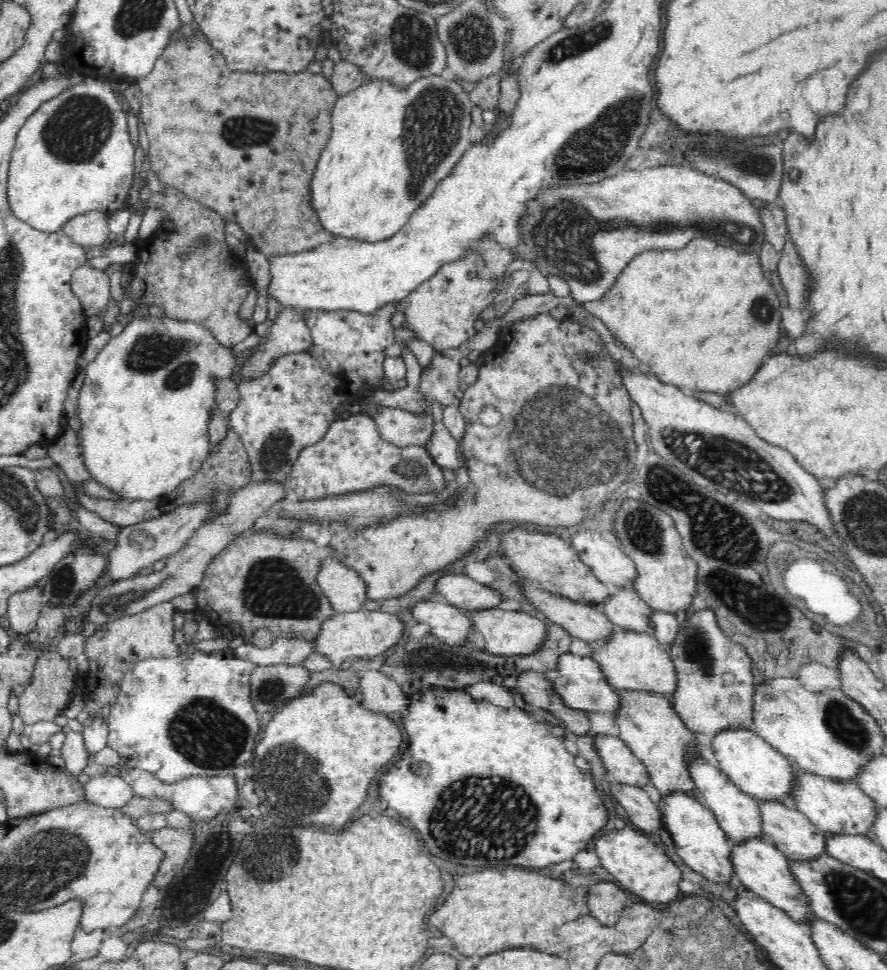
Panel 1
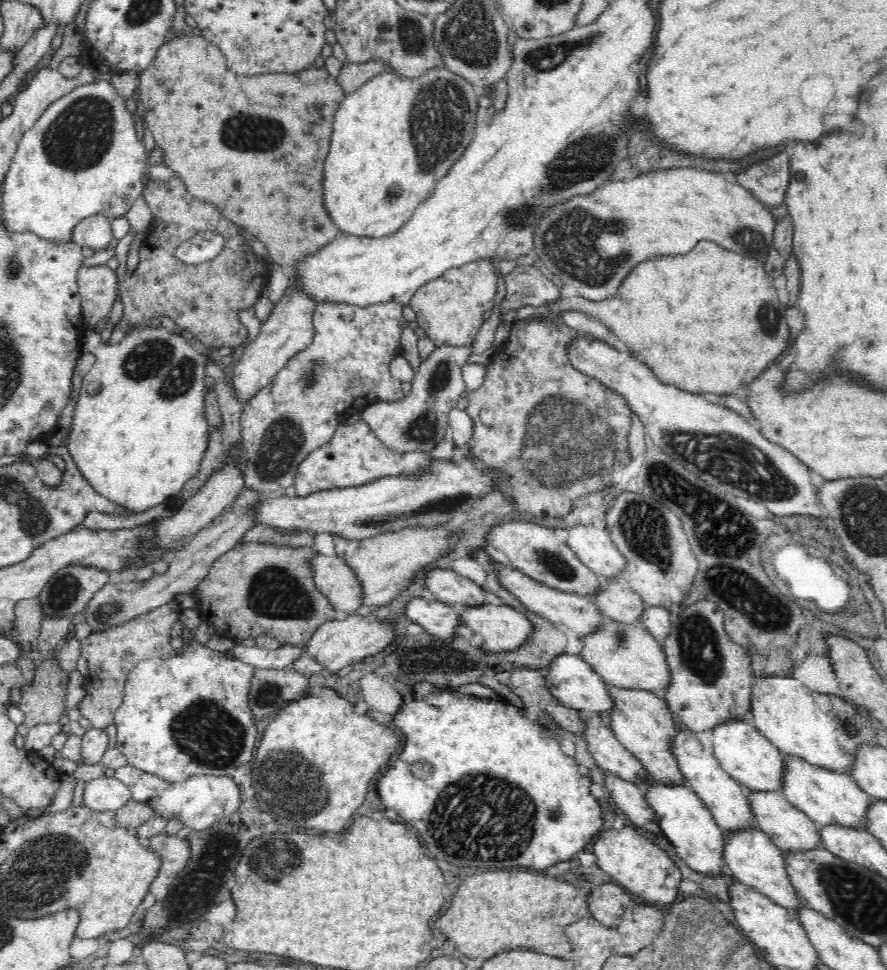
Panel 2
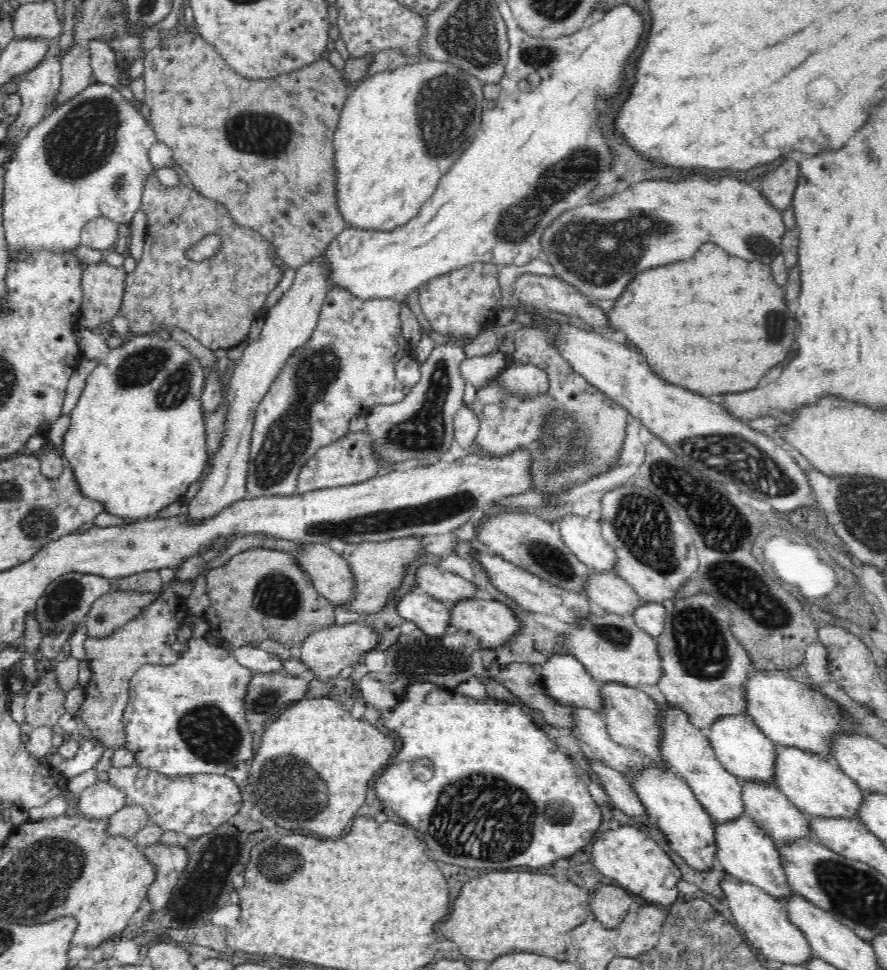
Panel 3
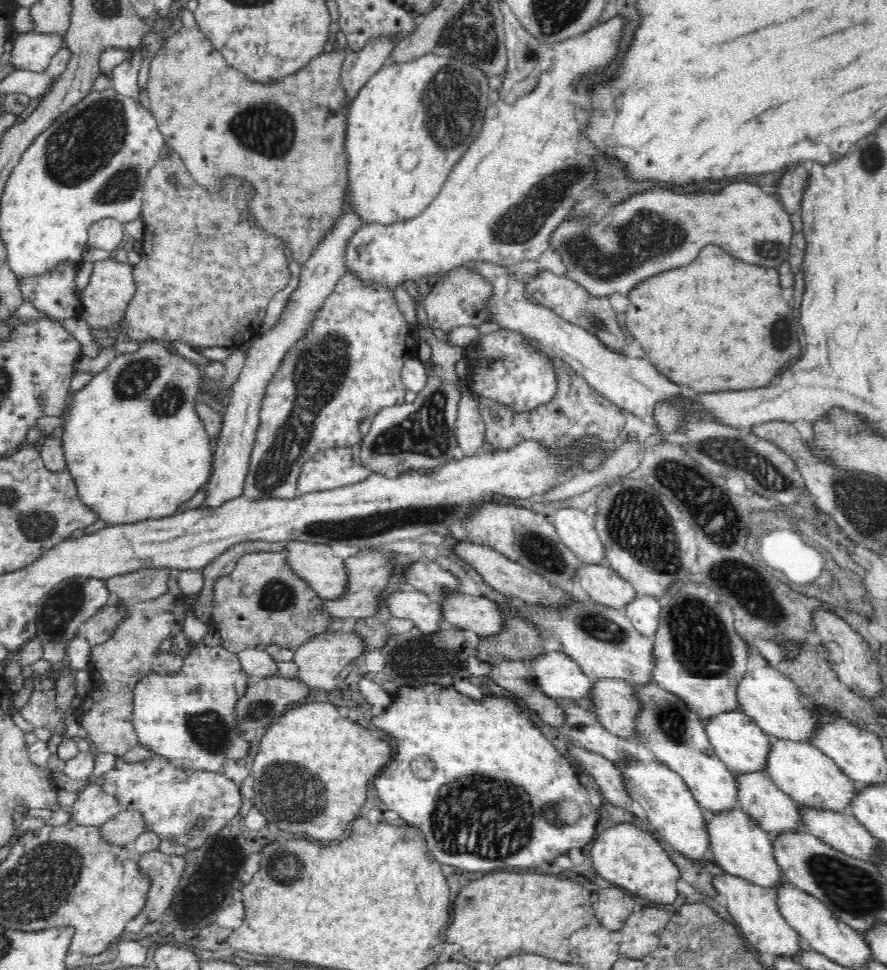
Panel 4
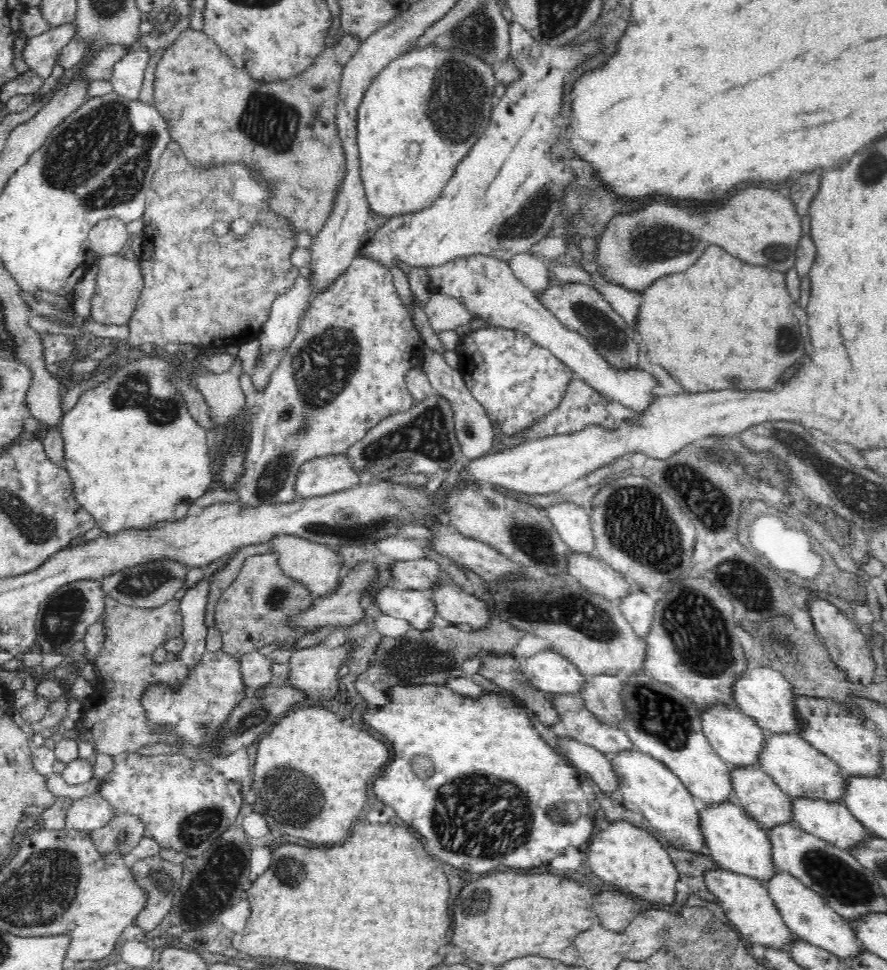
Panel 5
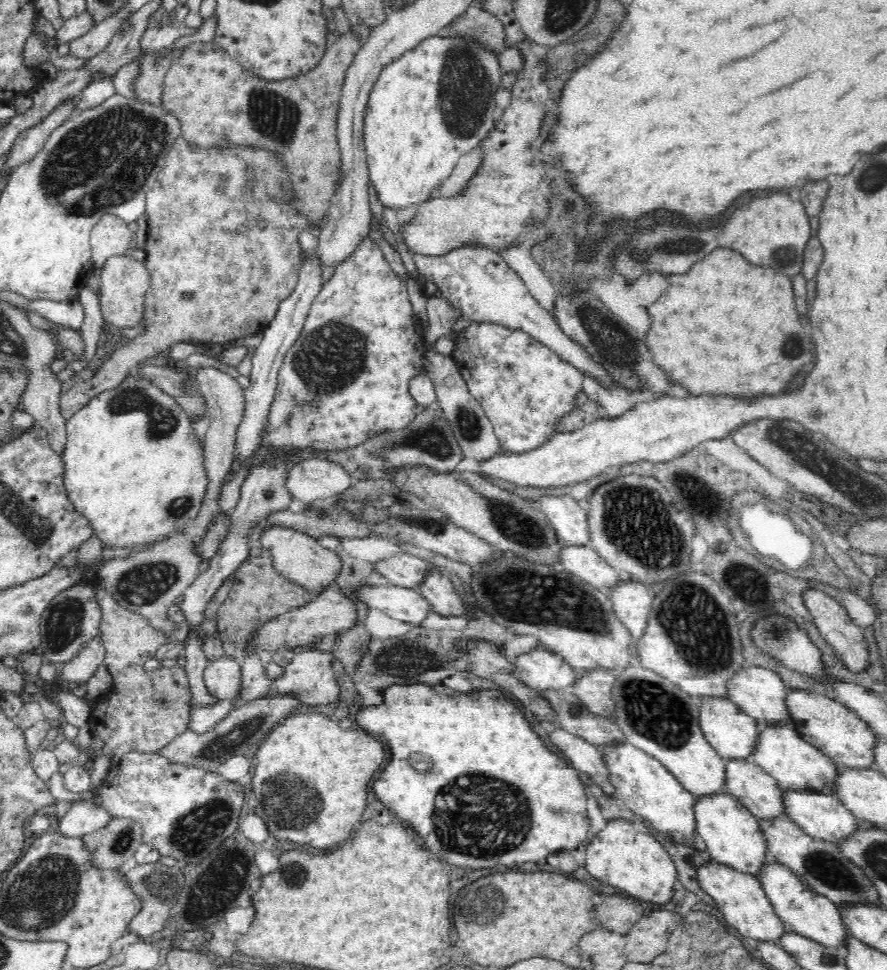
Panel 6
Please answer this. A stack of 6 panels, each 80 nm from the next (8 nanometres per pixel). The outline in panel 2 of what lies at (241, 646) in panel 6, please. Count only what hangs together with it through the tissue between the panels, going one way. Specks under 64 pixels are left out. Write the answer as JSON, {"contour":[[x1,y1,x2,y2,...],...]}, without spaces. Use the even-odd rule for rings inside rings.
{"contour":[[239,541,235,547,227,550,224,554,221,554,210,567,206,578,200,582,200,585,195,590,195,596,198,599,198,611,201,614,202,620,213,624,216,633,222,634,226,637,236,640,237,642,244,638,256,639,264,633,269,633,275,638,279,639,282,643,288,643,292,645,305,646,314,636,316,630,321,624,331,621,339,616,339,612,333,609,331,602,327,596,324,596,314,582,314,569,312,569,312,558,318,556,318,551,314,545,280,545,276,543,260,542,260,541]]}

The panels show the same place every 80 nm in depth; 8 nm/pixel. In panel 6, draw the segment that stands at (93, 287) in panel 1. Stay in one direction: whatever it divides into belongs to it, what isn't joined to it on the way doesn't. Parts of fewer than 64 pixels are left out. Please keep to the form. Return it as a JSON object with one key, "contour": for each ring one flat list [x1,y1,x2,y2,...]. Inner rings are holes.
{"contour":[[129,254,114,255,101,265,100,288,98,288,98,306,105,323,112,324,120,330,136,327,144,314,144,293,150,286,150,275,145,264]]}

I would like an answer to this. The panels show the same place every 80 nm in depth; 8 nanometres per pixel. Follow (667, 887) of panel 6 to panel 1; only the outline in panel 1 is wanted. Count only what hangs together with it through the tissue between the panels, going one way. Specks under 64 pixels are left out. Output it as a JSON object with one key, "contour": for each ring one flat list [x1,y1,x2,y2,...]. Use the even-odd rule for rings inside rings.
{"contour":[[624,828,610,832,596,840,596,854,600,856,602,866,614,876,614,880,626,890,636,894,649,903,667,903,679,894,679,884,682,880,680,867,656,846,653,840,644,838,634,828]]}

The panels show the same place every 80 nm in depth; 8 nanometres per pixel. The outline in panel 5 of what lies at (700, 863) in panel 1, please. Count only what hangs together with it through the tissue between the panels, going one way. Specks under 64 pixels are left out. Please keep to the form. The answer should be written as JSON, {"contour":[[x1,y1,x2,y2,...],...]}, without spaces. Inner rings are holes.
{"contour":[[636,748,633,750,624,750,620,752,614,760,614,771,620,781,622,803,636,808,644,814,644,821,651,824,651,830,655,829,662,840,667,840,674,847,685,849,686,852,701,854,700,850,706,846,704,833,700,828,700,804,693,798,693,795,687,790,684,783,677,777,663,762,657,761,646,753,642,753]]}

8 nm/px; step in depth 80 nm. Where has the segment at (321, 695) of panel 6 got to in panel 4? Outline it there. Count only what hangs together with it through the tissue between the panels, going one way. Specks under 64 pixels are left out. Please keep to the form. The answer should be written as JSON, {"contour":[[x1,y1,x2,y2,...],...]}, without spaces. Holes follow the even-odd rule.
{"contour":[[340,629,332,630,332,632,324,631,314,635,293,651,293,662,300,668,297,678,301,682,306,682,312,693,316,693,318,690,332,690,336,676,339,676,346,666,350,666,353,660,363,656,366,646,367,638,354,629,346,630,346,632,342,632]]}

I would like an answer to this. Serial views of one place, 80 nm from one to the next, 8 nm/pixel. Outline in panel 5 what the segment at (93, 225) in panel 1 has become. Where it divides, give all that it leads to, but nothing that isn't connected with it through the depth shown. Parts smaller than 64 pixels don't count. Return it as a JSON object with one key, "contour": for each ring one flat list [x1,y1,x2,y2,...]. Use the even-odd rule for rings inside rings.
{"contour":[[106,218,89,230,89,248,95,258,122,255,128,248,131,235,118,218]]}

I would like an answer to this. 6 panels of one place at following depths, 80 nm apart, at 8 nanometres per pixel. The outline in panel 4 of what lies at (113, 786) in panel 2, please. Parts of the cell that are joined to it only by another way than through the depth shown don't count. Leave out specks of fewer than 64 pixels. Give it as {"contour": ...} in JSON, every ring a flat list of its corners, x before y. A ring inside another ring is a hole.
{"contour":[[89,785,77,795,72,808,72,819,82,825,102,826,121,811,116,794,107,792,102,785]]}

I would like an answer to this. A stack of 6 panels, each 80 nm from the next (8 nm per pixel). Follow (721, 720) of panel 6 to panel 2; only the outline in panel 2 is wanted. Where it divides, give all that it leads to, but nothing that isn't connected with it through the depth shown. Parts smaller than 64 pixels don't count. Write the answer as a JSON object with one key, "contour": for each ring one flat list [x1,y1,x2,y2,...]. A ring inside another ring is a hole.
{"contour":[[751,721,730,722,718,726,713,732,713,752,718,764,740,786,752,793,783,793,784,755,765,737]]}

